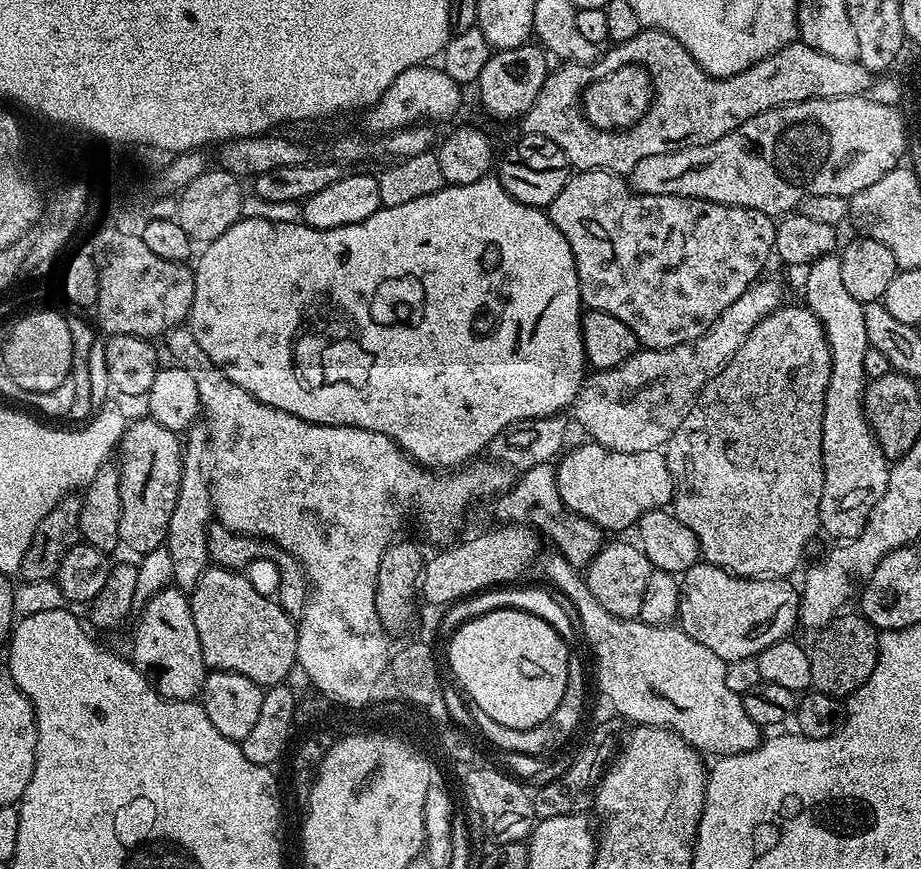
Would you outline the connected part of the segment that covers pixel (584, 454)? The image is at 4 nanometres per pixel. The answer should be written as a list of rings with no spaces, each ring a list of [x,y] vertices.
[[[595,442],[577,444],[559,457],[556,467],[555,495],[565,504],[573,516],[580,516],[603,529],[605,533],[620,534],[623,528],[630,529],[648,511],[663,509],[671,505],[672,494],[676,491],[676,482],[668,465],[668,457],[659,448],[638,450],[637,452],[619,452]]]

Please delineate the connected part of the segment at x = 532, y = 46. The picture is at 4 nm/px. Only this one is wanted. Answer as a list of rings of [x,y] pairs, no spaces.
[[[529,42],[514,50],[493,51],[474,83],[480,91],[480,104],[496,120],[519,121],[534,106],[550,75],[549,57],[539,43]]]

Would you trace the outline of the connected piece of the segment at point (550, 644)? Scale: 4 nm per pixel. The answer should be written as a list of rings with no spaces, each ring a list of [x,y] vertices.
[[[517,607],[495,608],[492,612],[467,620],[450,637],[446,654],[446,662],[454,663],[456,668],[452,677],[460,676],[464,687],[472,692],[471,703],[503,726],[514,727],[515,730],[526,730],[545,722],[562,701],[567,684],[570,649],[564,645],[563,638],[542,617],[535,616],[534,613],[535,611]]]

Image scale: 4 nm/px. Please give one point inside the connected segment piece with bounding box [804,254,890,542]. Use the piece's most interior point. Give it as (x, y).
(855, 467)

